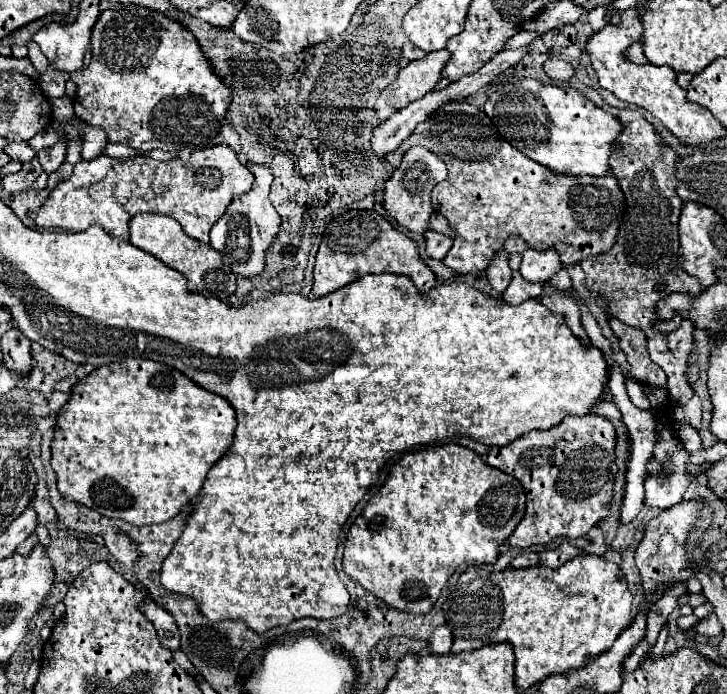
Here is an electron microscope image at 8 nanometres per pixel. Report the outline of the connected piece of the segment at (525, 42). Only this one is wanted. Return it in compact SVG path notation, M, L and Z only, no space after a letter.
M519 32L513 36L513 40L507 44L507 48L521 48L521 46L529 46L533 40L541 38L539 32Z

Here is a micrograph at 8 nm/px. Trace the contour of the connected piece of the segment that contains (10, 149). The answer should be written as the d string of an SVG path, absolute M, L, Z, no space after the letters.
M9 142L9 144L3 148L3 152L5 152L11 160L19 160L19 162L31 160L31 158L35 158L35 154L37 154L37 152L29 146L29 142L19 142L19 144Z

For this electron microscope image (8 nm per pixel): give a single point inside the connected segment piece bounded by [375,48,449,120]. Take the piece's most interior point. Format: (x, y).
(416, 79)

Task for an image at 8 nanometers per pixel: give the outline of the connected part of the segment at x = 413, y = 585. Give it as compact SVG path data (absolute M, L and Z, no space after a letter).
M447 442L405 452L389 470L379 492L349 528L343 570L371 594L395 610L427 614L447 580L461 564L493 564L499 546L525 514L525 492L519 480L487 466L473 450Z

